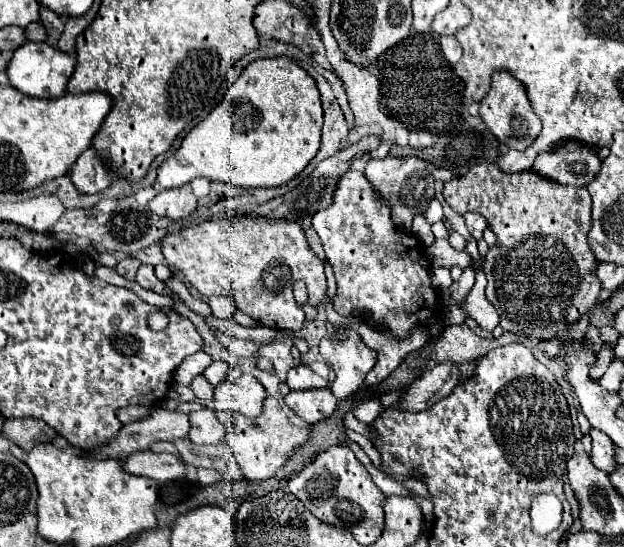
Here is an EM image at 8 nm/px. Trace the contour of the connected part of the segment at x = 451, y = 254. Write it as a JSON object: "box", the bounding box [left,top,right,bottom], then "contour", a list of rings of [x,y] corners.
{"box":[426,240,472,268],"contour":[[[434,240],[432,246],[426,248],[426,254],[432,264],[450,268],[452,264],[472,264],[472,258],[468,252],[454,252],[448,240]]]}

